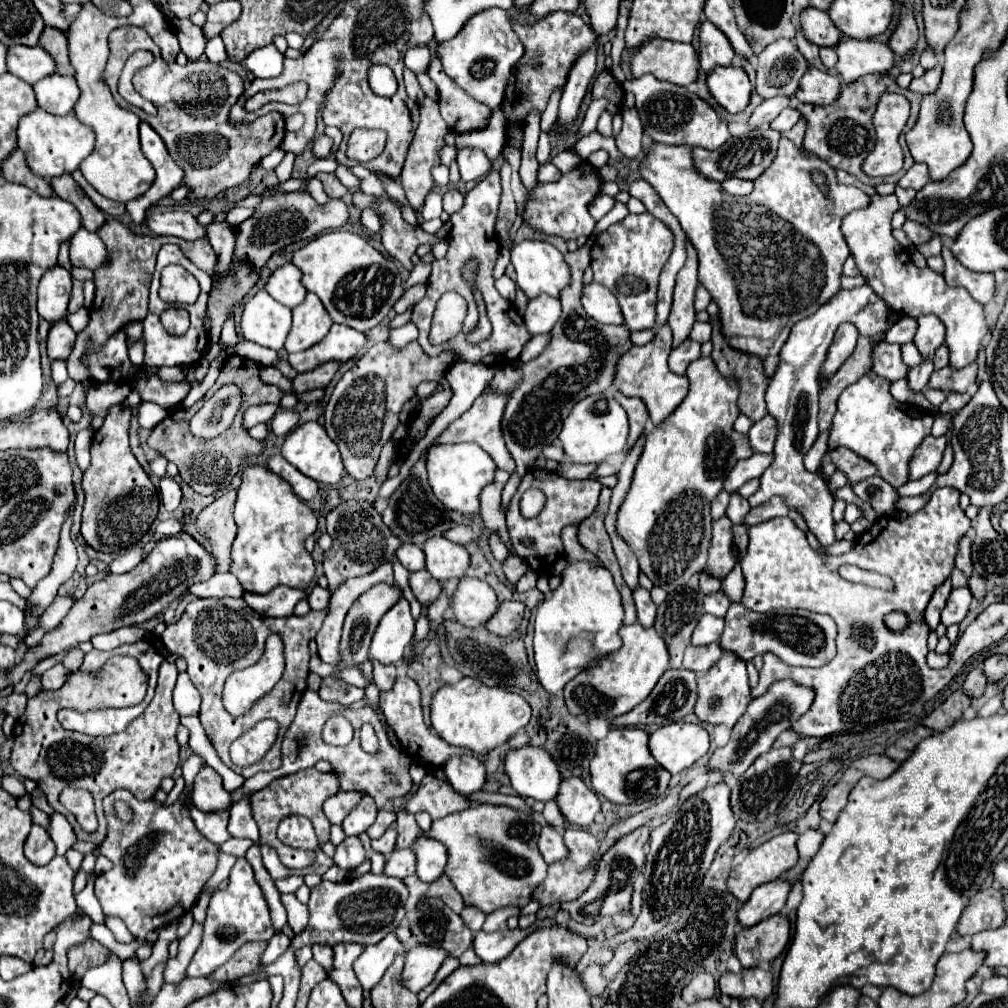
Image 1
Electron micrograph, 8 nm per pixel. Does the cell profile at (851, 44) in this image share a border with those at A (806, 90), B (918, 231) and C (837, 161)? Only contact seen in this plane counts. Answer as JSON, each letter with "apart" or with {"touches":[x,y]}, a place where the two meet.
{"A":{"touches":[839,76]},"B":"apart","C":{"touches":[864,76]}}

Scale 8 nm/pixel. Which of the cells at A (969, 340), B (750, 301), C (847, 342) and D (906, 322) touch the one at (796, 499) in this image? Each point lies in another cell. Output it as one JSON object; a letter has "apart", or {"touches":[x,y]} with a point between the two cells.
{"A":{"touches":[882,299]},"B":{"touches":[792,328]},"C":{"touches":[832,340]},"D":{"touches":[892,324]}}

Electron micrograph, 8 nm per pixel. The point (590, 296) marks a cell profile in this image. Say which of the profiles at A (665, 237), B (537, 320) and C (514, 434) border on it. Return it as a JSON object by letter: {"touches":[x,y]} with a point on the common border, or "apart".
{"A":{"touches":[614,297]},"B":"apart","C":{"touches":[590,315]}}

